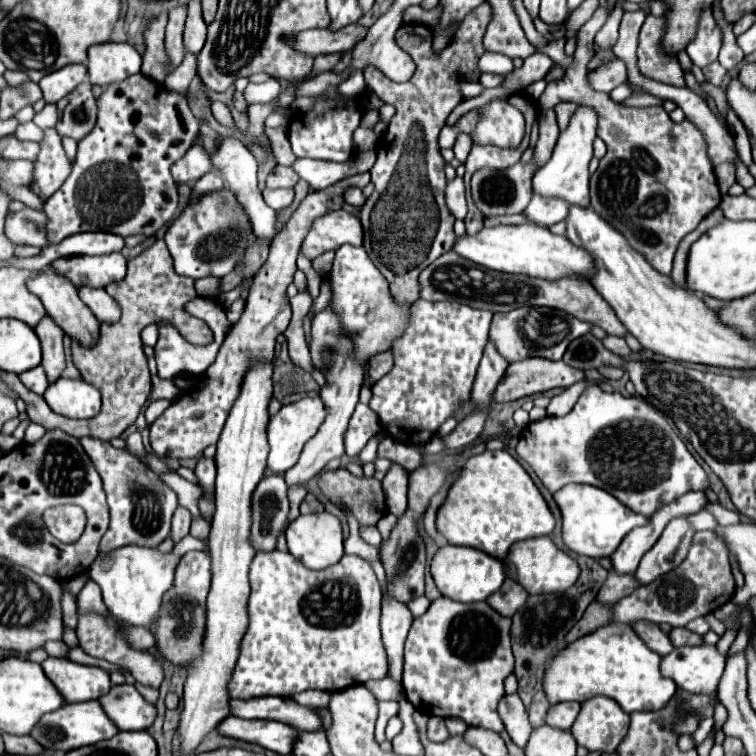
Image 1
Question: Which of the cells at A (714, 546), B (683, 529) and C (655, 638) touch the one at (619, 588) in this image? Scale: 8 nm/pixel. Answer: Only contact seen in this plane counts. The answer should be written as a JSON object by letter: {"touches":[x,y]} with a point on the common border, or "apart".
{"A":{"touches":[627,595]},"B":{"touches":[637,580]},"C":"apart"}

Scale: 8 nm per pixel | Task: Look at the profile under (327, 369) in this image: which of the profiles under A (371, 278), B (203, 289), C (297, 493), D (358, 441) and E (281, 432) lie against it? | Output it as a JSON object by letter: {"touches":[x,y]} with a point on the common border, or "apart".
{"A":{"touches":[341,325]},"B":"apart","C":{"touches":[295,484]},"D":{"touches":[347,428]},"E":{"touches":[313,436]}}

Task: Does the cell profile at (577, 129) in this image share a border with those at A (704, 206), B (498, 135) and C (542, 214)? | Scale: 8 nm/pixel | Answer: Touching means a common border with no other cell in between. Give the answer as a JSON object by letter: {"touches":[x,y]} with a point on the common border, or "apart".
{"A":{"touches":[595,111]},"B":"apart","C":{"touches":[553,196]}}

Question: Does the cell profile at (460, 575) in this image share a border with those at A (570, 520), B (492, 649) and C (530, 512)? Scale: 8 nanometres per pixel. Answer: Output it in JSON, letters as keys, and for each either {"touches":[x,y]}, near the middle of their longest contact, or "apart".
{"A":"apart","B":{"touches":[462,601]},"C":{"touches":[475,549]}}

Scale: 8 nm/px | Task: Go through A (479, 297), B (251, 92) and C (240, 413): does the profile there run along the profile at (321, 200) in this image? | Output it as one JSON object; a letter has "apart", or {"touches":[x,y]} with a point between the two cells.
{"A":"apart","B":"apart","C":{"touches":[232,403]}}

